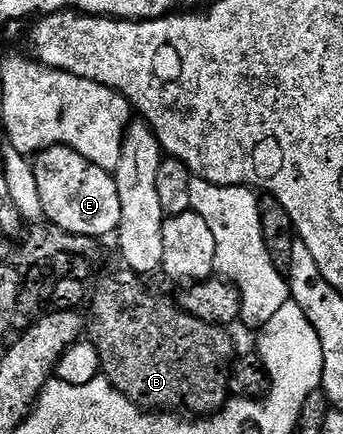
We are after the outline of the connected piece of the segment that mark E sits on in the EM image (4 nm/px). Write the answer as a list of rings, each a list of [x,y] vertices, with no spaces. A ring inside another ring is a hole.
[[[49,147],[47,151],[39,151],[32,164],[43,213],[49,222],[77,235],[113,236],[117,232],[122,220],[120,193],[111,172],[100,169],[100,165],[88,161],[88,157],[70,147]]]

